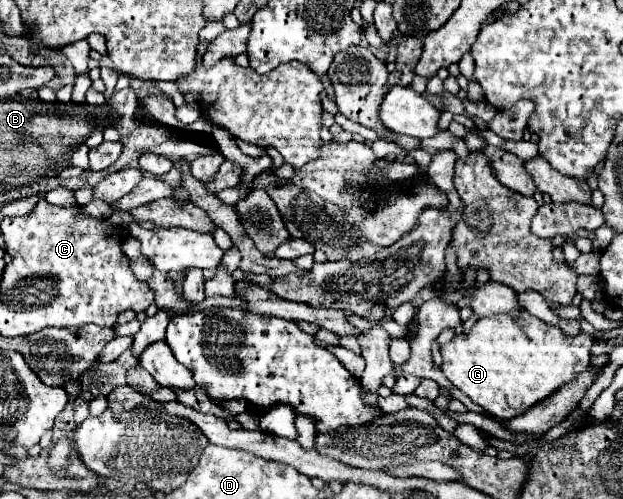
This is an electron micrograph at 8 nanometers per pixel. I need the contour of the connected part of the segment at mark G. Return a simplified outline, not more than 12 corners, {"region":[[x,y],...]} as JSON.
{"region":[[481,317],[441,371],[509,421],[589,367],[591,335]]}

